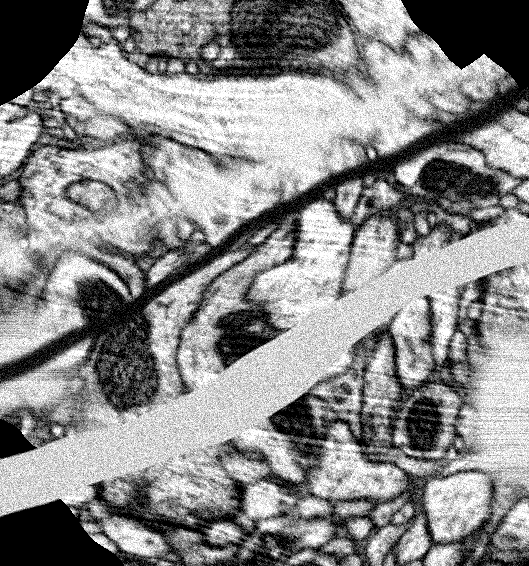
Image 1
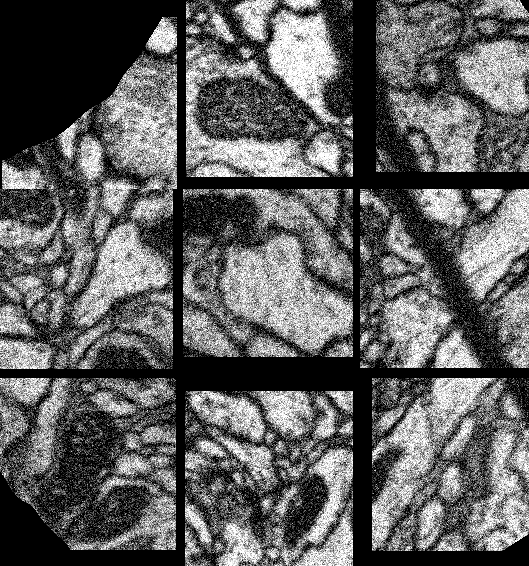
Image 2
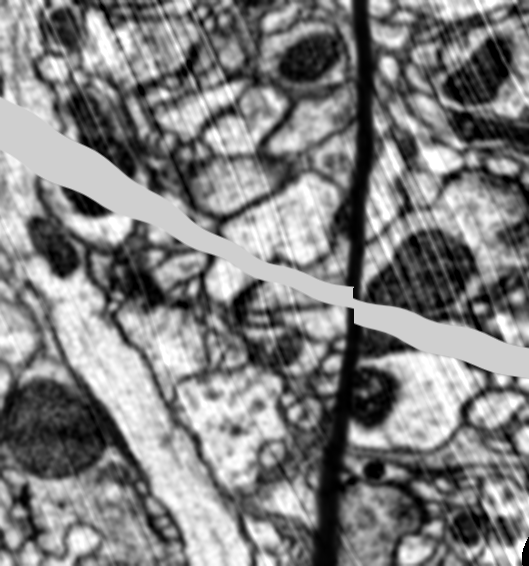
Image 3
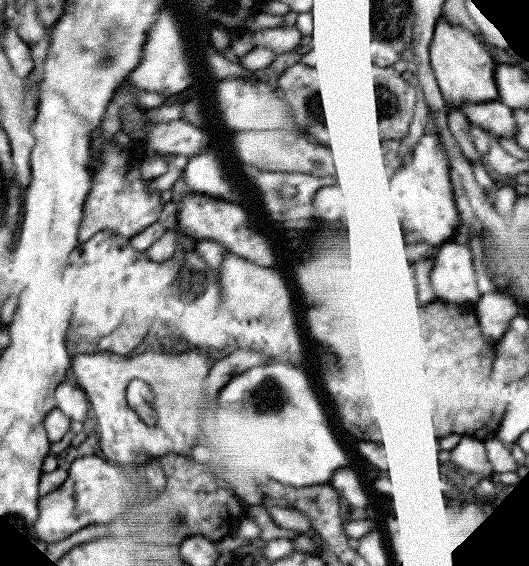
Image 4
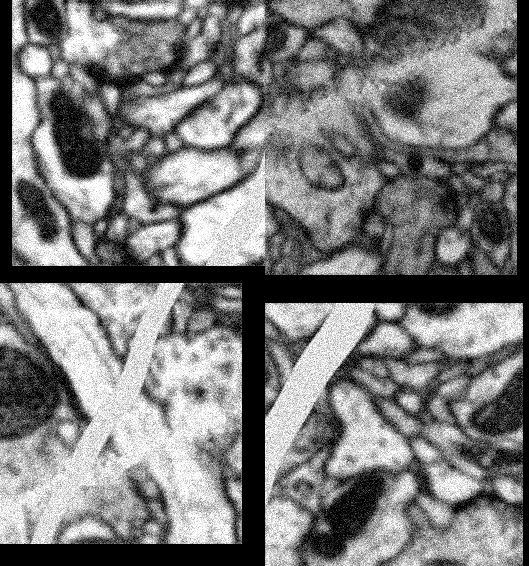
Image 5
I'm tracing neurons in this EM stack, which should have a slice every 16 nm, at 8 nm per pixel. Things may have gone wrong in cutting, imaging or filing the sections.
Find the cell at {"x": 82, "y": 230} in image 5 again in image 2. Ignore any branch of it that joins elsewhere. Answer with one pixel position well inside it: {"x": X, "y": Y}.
{"x": 387, "y": 418}

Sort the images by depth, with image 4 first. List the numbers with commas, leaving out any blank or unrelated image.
4, 2, 5, 1, 3

